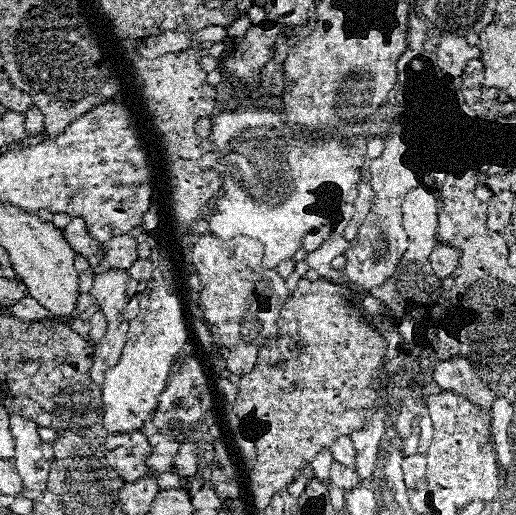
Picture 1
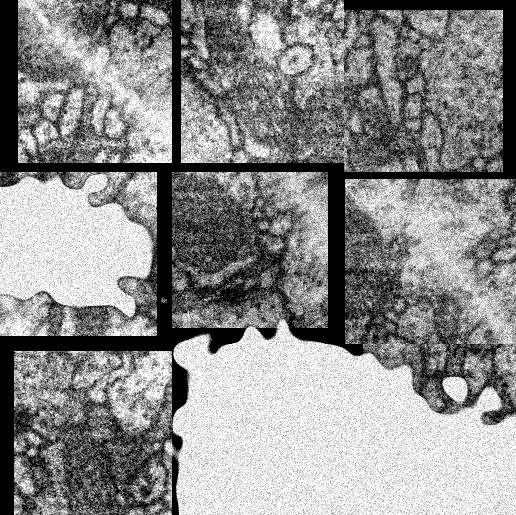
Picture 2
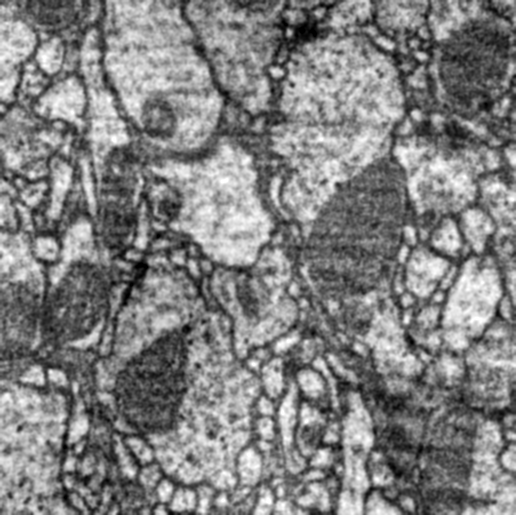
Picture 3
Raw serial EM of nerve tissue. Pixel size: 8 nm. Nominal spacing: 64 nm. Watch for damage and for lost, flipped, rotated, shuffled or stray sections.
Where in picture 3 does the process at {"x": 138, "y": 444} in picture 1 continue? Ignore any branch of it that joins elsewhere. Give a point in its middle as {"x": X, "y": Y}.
{"x": 379, "y": 471}

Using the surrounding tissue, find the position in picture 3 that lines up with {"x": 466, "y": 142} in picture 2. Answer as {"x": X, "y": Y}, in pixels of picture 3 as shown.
{"x": 215, "y": 466}

